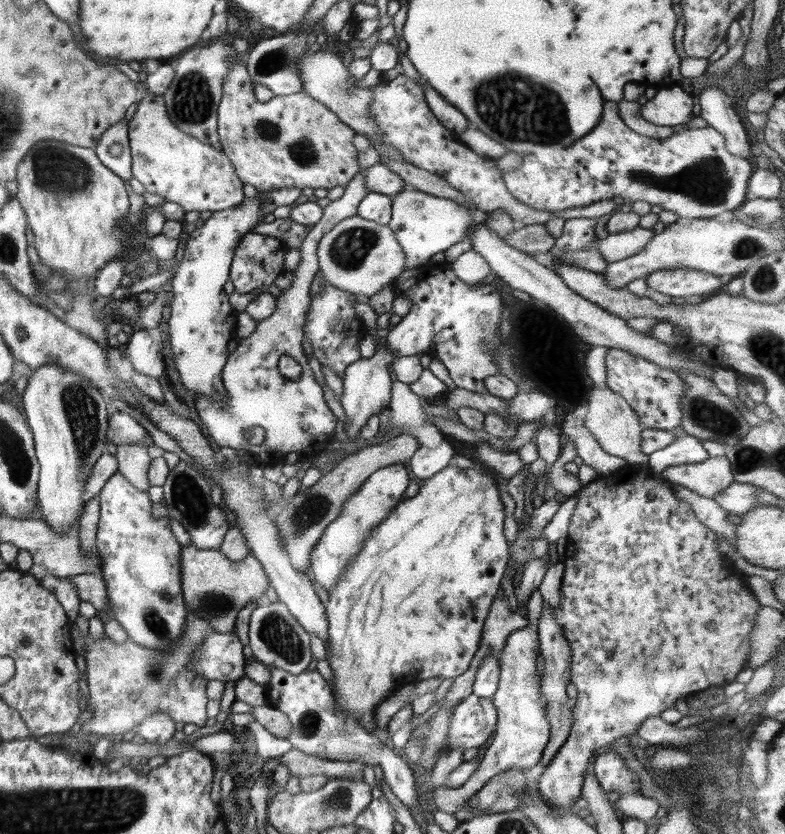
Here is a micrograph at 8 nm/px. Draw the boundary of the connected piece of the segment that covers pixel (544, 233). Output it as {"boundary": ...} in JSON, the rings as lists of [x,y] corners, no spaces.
{"boundary":[[[543,224],[518,225],[511,235],[502,240],[507,245],[540,259],[544,259],[555,246],[555,238]]]}

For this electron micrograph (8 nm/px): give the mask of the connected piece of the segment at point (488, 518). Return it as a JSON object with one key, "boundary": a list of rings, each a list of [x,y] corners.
{"boundary":[[[448,466],[434,474],[430,479],[421,481],[420,492],[416,496],[398,503],[394,507],[394,511],[376,526],[370,538],[364,541],[364,547],[360,549],[356,558],[340,575],[336,586],[332,590],[328,590],[329,600],[325,608],[329,622],[327,660],[334,676],[332,689],[337,707],[348,716],[357,719],[362,714],[374,714],[375,708],[383,699],[400,687],[414,685],[416,682],[427,678],[438,677],[442,680],[456,678],[470,666],[471,660],[481,643],[485,620],[494,603],[495,596],[501,590],[500,582],[502,582],[509,560],[509,542],[504,536],[505,507],[494,480],[484,469],[484,467],[476,467],[461,470],[458,467]]]}

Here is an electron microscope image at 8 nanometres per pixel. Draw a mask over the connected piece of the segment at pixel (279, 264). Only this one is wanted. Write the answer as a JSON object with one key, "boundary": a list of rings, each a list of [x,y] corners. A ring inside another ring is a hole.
{"boundary":[[[247,232],[236,247],[230,266],[229,280],[235,285],[235,291],[246,294],[260,286],[274,284],[276,278],[285,271],[284,253],[286,247],[282,241],[271,236]]]}

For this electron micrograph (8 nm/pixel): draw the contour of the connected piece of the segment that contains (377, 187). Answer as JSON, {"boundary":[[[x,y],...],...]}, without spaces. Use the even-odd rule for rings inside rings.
{"boundary":[[[376,163],[374,166],[360,171],[365,176],[367,192],[385,194],[392,198],[406,187],[405,180],[384,163]]]}

